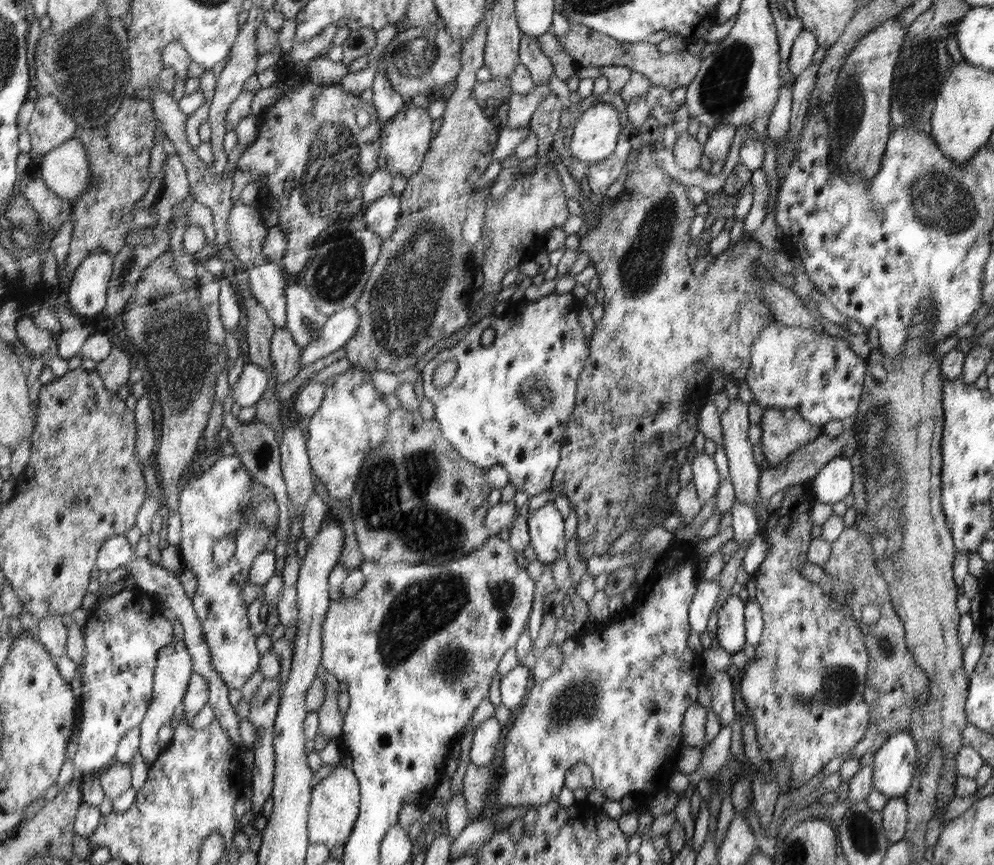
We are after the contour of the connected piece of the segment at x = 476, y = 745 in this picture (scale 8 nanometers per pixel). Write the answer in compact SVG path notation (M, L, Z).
M494 716L484 720L473 731L473 742L470 750L470 760L478 765L491 764L496 754L496 746L502 734L502 726Z

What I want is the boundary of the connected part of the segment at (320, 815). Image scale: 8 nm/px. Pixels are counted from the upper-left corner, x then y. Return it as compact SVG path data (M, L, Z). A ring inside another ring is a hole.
M339 763L328 775L321 776L321 781L313 785L311 792L307 824L309 843L322 843L328 845L328 849L336 844L345 844L358 822L361 798L359 779L352 768Z

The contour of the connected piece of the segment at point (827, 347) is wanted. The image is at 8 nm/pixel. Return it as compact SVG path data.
M776 321L764 327L763 334L756 339L746 381L753 401L764 409L791 409L812 425L823 428L832 420L849 421L859 411L866 376L867 361L854 353L846 340L812 327L788 327Z

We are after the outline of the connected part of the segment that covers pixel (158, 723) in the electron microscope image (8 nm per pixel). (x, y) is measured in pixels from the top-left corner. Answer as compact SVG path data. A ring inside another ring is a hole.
M173 637L168 645L160 649L158 664L155 667L154 694L152 695L151 706L148 707L147 714L139 726L141 734L139 751L150 765L158 758L162 750L158 744L159 728L168 725L176 714L176 710L182 706L184 693L193 674L193 668L191 653L188 652L183 640Z

